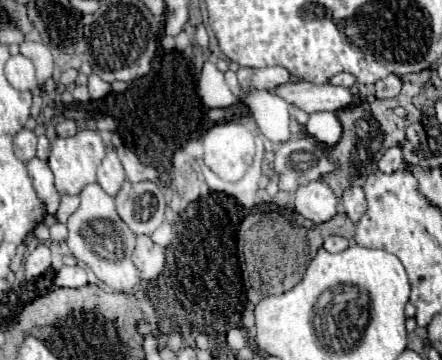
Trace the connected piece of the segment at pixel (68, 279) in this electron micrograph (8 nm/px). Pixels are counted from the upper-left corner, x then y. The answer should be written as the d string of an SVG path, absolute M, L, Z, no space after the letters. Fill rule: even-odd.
M60 267L54 277L54 287L86 287L88 285L88 273L84 267Z

